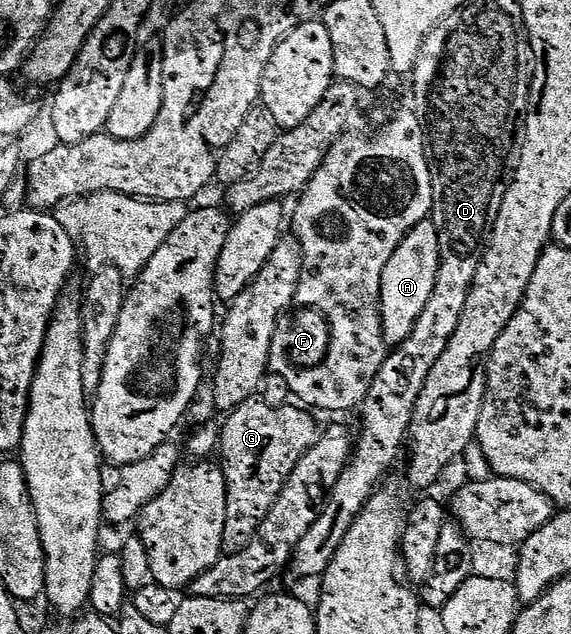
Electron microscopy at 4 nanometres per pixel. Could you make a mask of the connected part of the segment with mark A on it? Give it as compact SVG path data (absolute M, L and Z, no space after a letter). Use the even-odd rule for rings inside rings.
M425 220L417 224L412 231L398 244L394 256L386 264L382 272L382 288L380 289L380 315L382 316L382 328L384 329L384 340L389 347L397 348L412 334L412 329L418 324L418 318L430 304L430 298L436 290L436 281L440 271L440 230L436 223Z

